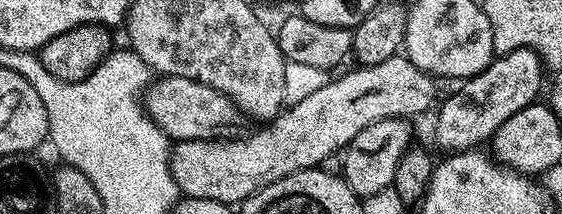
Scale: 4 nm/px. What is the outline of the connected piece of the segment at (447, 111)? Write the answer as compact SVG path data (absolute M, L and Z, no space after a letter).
M516 49L509 53L499 54L478 75L467 78L464 85L457 93L452 93L448 98L441 100L438 105L440 114L436 117L436 141L444 151L465 153L468 149L479 149L485 143L491 142L492 136L510 119L510 115L518 115L526 106L533 104L540 93L540 84L546 81L546 69L539 55L532 49Z

